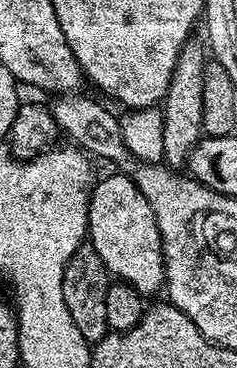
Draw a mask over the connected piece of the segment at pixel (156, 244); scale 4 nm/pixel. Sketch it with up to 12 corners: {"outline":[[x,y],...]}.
{"outline":[[127,173],[95,180],[87,242],[109,276],[165,286],[154,209]]}

